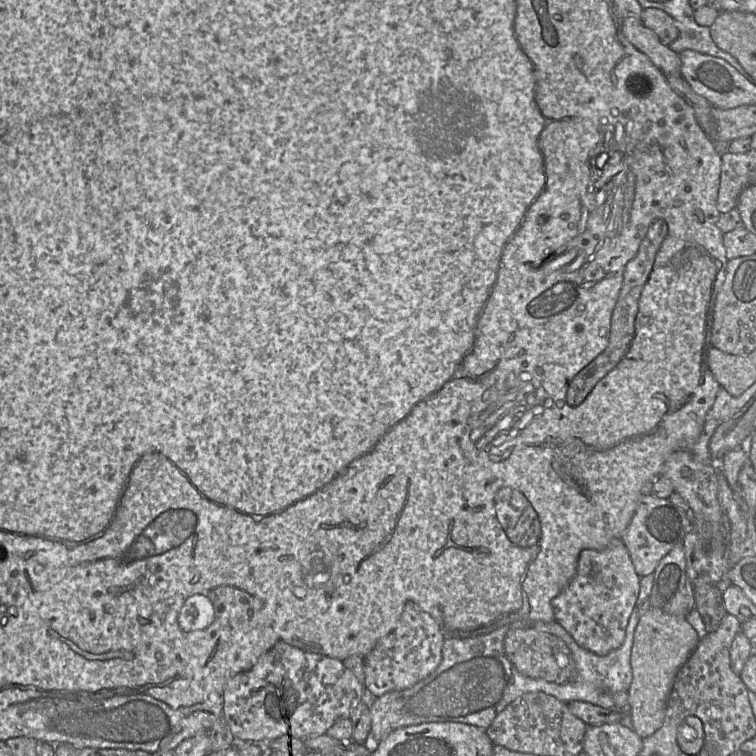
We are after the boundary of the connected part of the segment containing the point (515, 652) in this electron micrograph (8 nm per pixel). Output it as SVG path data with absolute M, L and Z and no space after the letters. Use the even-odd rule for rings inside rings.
M532 626L509 629L504 639L504 652L521 674L533 679L565 684L572 681L577 673L573 656L564 641Z

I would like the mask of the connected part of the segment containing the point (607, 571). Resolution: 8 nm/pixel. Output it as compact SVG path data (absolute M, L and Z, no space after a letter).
M621 539L612 540L602 550L582 550L575 576L551 602L555 622L582 648L599 656L609 654L624 641L639 595L640 578Z

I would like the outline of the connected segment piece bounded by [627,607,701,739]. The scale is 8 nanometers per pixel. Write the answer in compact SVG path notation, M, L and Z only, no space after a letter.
M650 607L640 617L631 651L632 682L627 690L627 712L632 720L632 729L642 739L661 727L675 676L697 647L700 639L685 616L667 614Z

